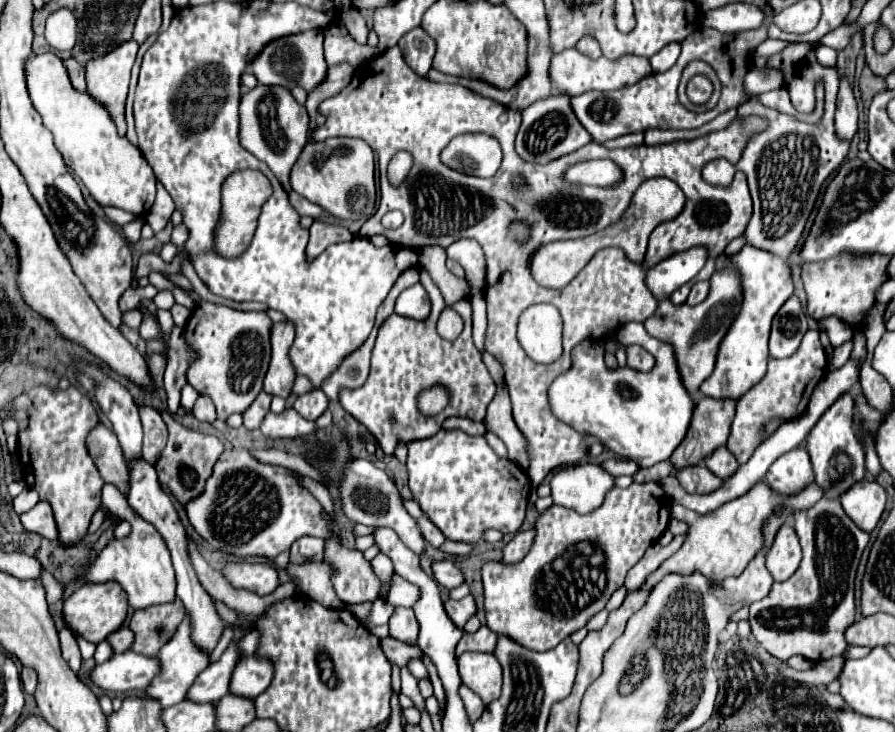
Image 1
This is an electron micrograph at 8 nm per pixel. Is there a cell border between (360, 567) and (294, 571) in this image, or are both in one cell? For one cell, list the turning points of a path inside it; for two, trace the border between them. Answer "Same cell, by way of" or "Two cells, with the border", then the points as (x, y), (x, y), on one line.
Two cells, with the border (322, 561), (326, 563), (326, 566), (330, 567), (330, 570), (333, 570), (333, 574), (331, 574), (331, 583), (334, 592), (346, 606)

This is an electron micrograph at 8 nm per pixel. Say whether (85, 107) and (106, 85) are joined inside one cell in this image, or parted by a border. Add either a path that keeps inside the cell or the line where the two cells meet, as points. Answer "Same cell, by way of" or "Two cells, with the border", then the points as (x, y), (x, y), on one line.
Two cells, with the border (86, 90), (88, 90), (90, 96), (94, 97), (94, 100), (102, 103), (109, 110), (119, 135), (126, 136)

